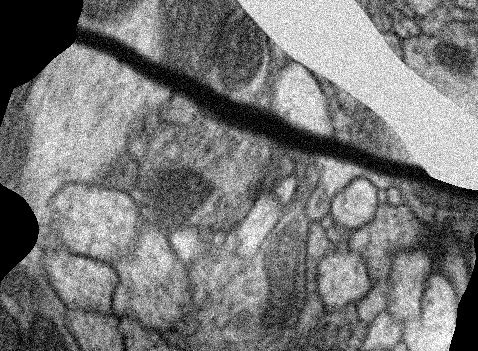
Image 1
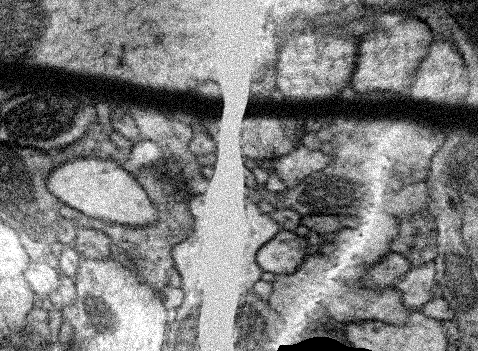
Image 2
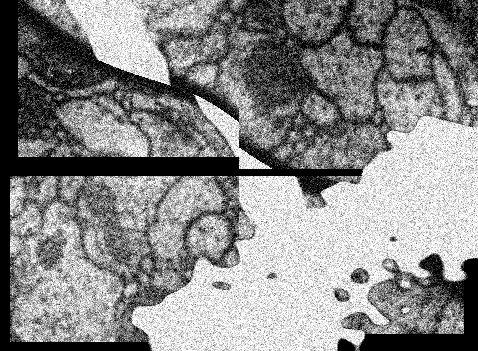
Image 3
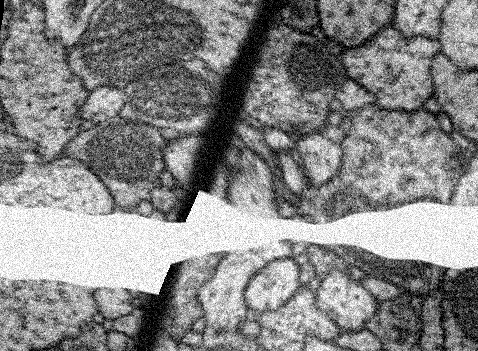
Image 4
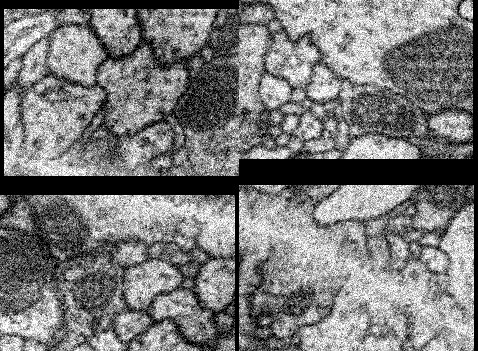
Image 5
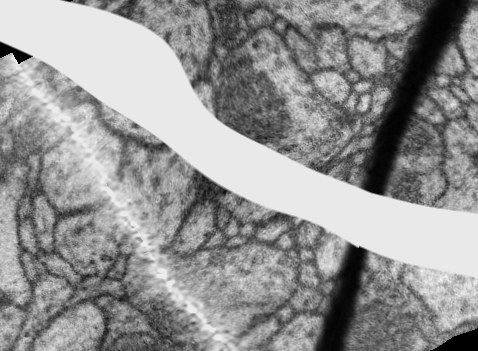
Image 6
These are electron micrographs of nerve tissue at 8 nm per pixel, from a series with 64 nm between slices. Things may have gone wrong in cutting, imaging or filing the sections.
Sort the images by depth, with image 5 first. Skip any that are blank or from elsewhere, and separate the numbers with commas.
5, 6, 3, 4, 1, 2

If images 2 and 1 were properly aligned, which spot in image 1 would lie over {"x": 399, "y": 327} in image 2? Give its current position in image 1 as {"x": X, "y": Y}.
{"x": 423, "y": 323}

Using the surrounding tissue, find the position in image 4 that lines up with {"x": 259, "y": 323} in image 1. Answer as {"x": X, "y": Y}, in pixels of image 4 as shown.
{"x": 408, "y": 198}

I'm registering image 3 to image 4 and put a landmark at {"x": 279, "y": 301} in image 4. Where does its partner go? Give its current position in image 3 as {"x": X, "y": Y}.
{"x": 218, "y": 252}

